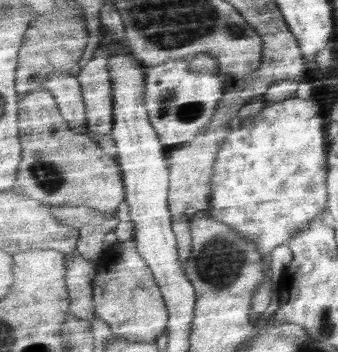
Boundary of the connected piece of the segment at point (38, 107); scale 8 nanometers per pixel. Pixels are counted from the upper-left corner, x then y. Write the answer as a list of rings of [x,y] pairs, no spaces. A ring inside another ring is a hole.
[[[42,89],[29,95],[40,95],[42,99],[19,102],[24,159],[22,169],[18,171],[20,179],[16,189],[22,189],[22,193],[52,205],[89,205],[102,212],[118,210],[127,201],[128,195],[125,172],[120,163],[108,157],[89,135],[64,129],[64,125],[60,125],[64,119],[54,95],[46,97]],[[42,103],[48,107],[42,109]]]

